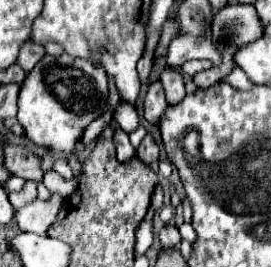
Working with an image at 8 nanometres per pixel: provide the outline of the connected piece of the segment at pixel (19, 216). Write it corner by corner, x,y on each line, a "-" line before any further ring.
56,193
56,201
54,199
48,199
48,201
36,199
30,205
22,207
16,213
16,223
18,223
20,231
48,235
48,231
52,229
52,223
56,221
56,213
60,211
62,203
64,203
64,199
60,197
60,193

